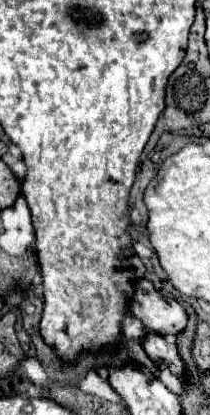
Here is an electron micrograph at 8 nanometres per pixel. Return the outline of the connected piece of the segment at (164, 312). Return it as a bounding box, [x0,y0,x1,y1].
[129,280,187,336]

